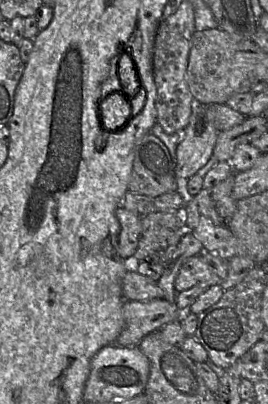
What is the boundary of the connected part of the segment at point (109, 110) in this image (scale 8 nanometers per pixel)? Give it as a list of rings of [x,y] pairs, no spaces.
[[[130,76],[128,79],[123,80],[117,90],[117,94],[112,94],[113,92],[107,94],[100,100],[100,115],[101,115],[101,125],[103,126],[103,132],[112,132],[122,129],[133,116],[132,104],[129,102],[131,98],[127,97],[124,93],[125,91],[121,89],[125,85],[126,81],[134,81],[136,76]]]

